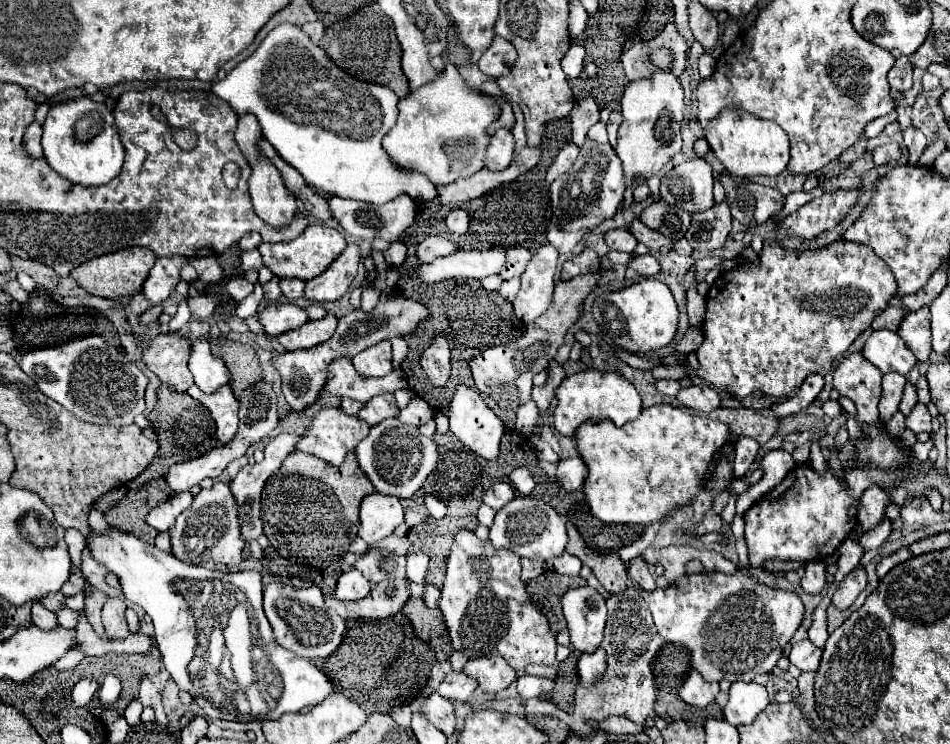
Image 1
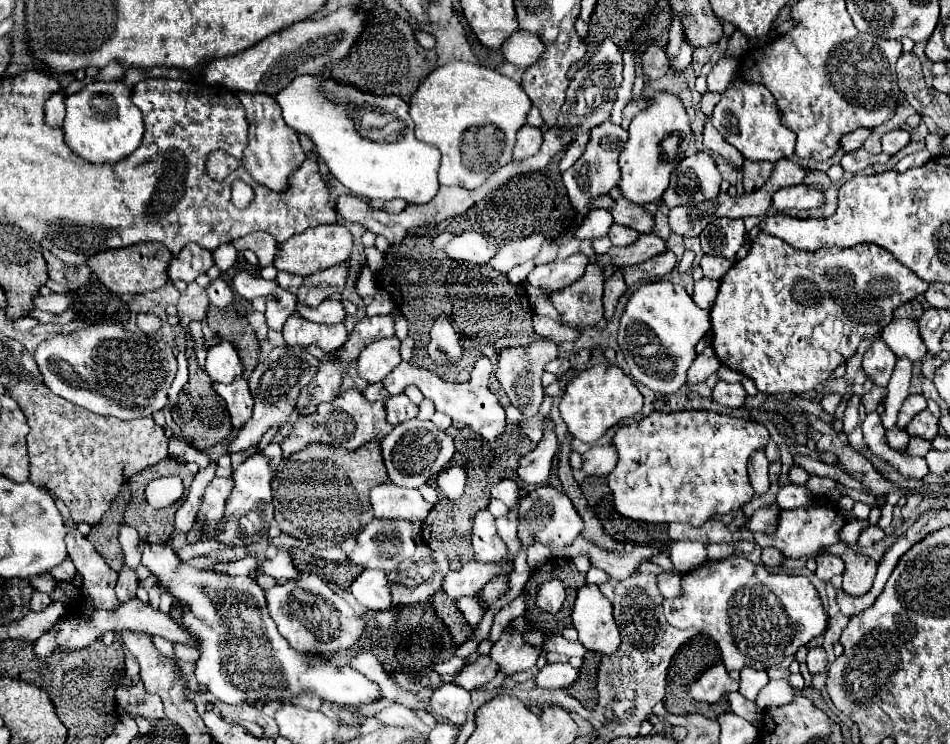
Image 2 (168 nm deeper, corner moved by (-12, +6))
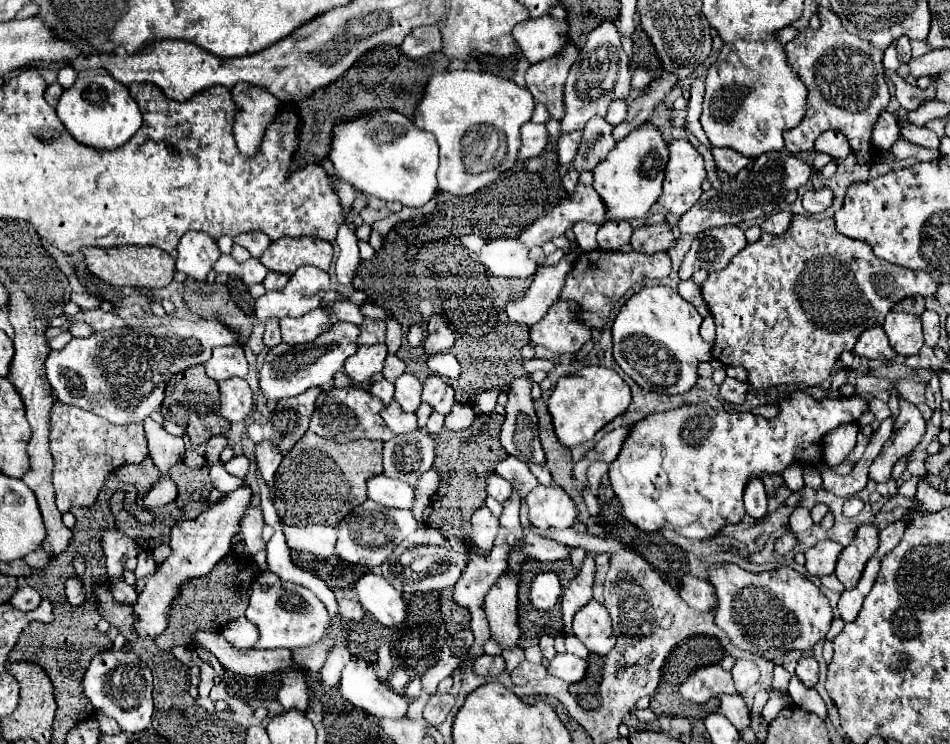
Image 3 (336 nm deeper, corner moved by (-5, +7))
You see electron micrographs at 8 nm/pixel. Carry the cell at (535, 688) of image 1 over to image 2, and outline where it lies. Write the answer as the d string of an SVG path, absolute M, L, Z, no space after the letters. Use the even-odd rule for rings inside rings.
M547 663L539 675L537 675L537 685L545 689L555 689L555 687L569 687L577 681L579 669L571 667L569 663Z

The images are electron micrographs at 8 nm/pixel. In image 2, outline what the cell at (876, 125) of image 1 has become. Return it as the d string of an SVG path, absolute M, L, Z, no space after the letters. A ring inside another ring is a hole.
M857 129L857 131L851 131L851 133L847 133L847 135L841 137L839 149L843 149L845 153L855 151L855 149L859 149L859 147L863 145L863 141L865 141L869 135L871 135L871 129Z

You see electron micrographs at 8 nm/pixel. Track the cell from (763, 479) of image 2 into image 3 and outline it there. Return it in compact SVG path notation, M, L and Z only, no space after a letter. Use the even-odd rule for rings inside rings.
M754 476L752 480L748 480L746 490L744 490L744 506L746 506L746 512L756 520L762 520L768 514L766 512L766 490L764 490L762 478Z

